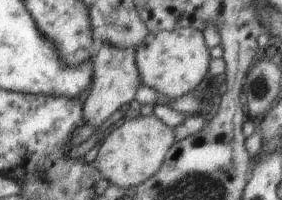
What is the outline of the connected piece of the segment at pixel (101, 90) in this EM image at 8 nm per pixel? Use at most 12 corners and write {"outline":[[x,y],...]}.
{"outline":[[103,43],[83,104],[100,126],[140,87],[134,50]]}

